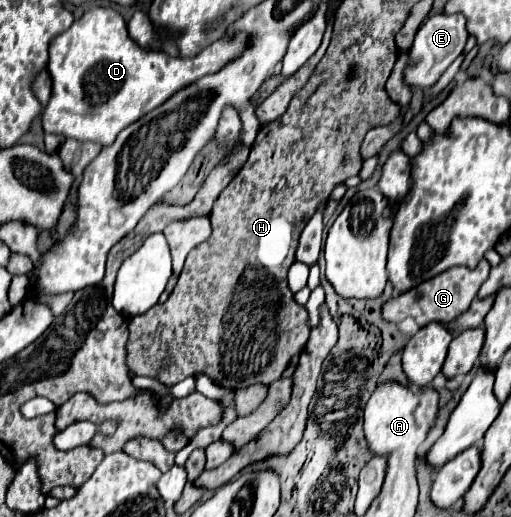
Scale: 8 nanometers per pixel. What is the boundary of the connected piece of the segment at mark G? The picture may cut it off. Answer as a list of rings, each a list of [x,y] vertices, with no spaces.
[[[483,258],[479,262],[479,266],[475,270],[469,268],[449,268],[447,272],[441,274],[411,288],[411,292],[405,292],[403,296],[395,296],[391,298],[385,306],[383,306],[383,316],[387,316],[387,320],[391,322],[401,322],[405,318],[415,318],[415,322],[423,328],[431,322],[439,322],[439,324],[447,324],[451,320],[455,320],[457,316],[461,316],[473,302],[473,298],[477,296],[481,284],[487,280],[489,276],[489,262]]]

